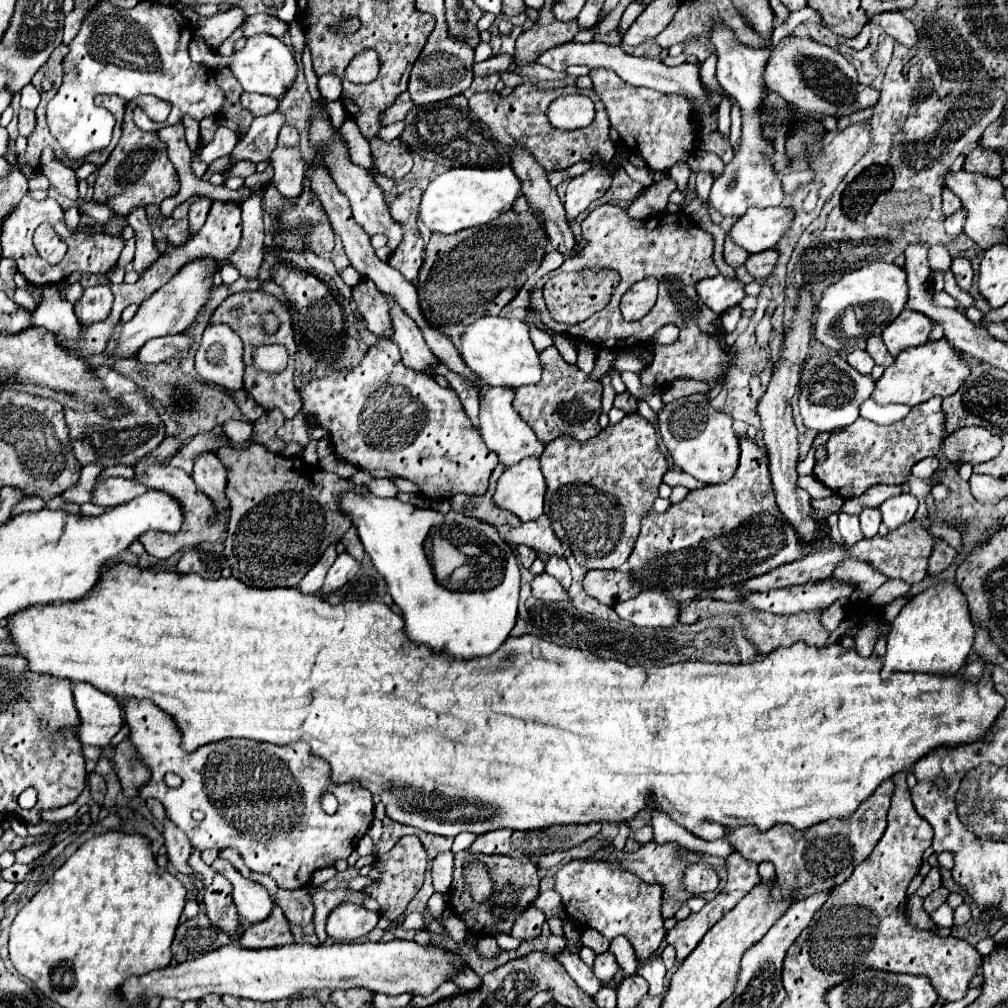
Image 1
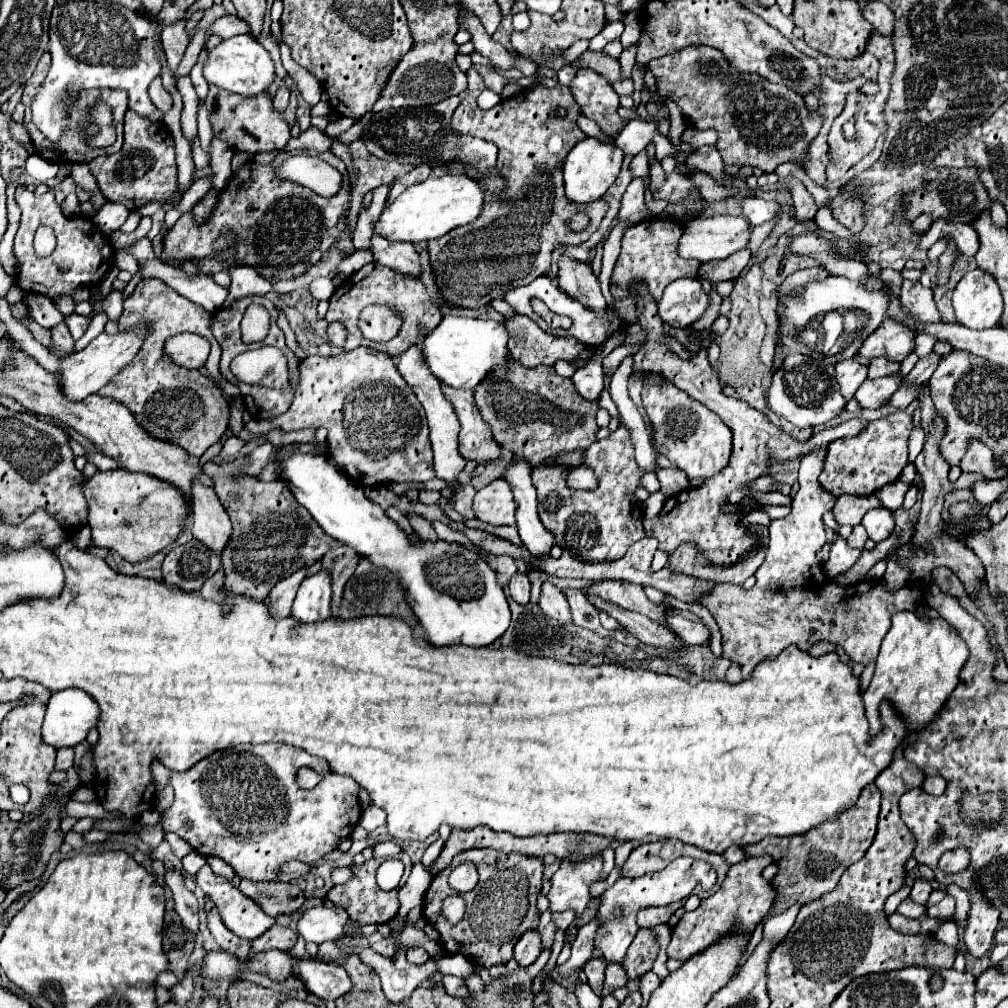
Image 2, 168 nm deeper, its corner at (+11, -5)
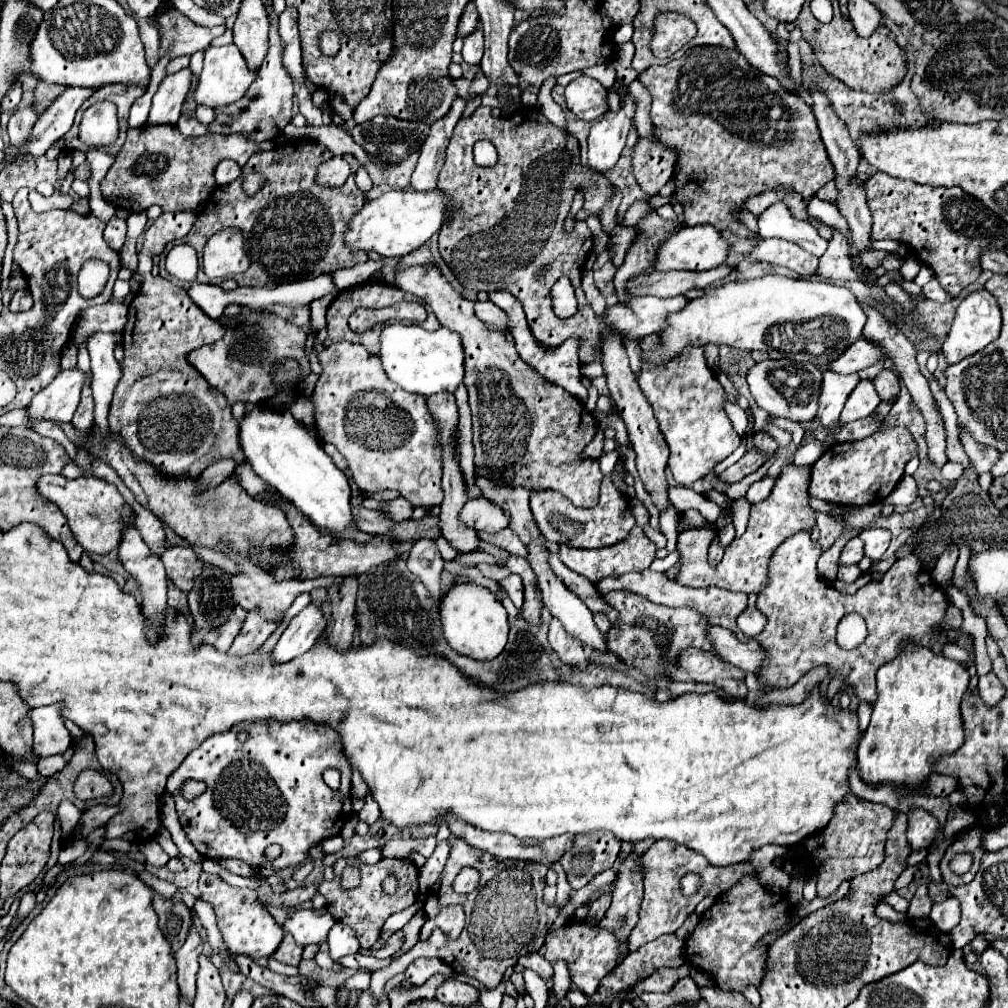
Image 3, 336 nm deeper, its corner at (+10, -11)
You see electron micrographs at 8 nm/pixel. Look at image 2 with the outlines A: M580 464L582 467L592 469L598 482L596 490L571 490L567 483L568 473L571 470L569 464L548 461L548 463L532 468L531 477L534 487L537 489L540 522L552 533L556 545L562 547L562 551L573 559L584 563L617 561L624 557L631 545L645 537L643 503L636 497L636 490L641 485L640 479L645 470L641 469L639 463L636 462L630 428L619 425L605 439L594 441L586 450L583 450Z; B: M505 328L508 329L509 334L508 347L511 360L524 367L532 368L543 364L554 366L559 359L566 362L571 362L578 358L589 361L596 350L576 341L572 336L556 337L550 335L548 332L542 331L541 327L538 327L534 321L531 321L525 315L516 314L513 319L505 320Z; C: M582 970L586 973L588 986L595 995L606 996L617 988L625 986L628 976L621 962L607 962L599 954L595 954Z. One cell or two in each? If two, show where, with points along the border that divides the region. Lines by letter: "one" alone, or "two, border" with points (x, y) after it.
A: one
B: one
C: two, border (606, 961), (604, 982), (601, 990), (602, 995)

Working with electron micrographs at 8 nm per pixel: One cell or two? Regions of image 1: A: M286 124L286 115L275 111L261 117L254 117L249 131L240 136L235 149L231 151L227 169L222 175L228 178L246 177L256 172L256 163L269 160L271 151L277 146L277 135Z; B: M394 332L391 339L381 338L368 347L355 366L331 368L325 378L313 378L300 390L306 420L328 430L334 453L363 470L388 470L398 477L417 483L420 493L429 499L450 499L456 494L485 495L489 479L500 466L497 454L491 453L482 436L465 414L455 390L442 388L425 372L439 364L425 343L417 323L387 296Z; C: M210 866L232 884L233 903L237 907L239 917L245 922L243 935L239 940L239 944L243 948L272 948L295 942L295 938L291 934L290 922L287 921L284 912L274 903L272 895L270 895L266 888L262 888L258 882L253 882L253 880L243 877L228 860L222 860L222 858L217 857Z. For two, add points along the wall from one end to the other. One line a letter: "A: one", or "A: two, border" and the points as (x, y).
A: two, border (255, 163), (249, 159), (237, 161), (228, 170), (226, 177)
B: two, border (391, 339), (399, 350), (402, 363), (415, 372), (424, 374)
C: two, border (274, 903), (273, 909), (265, 920), (258, 921), (255, 924), (245, 924)

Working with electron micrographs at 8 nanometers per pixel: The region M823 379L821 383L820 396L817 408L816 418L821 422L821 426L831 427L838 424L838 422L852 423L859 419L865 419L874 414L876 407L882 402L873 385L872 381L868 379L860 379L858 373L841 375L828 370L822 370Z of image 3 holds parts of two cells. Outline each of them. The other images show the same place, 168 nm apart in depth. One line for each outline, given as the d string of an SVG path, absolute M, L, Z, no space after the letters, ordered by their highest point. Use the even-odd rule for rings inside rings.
M824 368L822 373L823 379L818 400L820 405L817 408L816 418L819 419L821 426L824 428L838 424L841 411L849 394L861 379L858 373L841 375L829 372Z
M861 379L849 394L841 411L839 422L847 424L870 417L881 402L882 399L879 398L872 381Z

